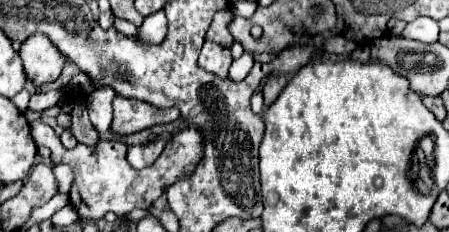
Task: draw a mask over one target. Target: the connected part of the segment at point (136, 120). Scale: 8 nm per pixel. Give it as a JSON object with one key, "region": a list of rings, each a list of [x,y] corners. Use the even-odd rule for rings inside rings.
{"region":[[[116,97],[112,101],[114,105],[114,119],[112,119],[112,131],[120,135],[138,133],[142,129],[160,125],[160,123],[172,123],[180,117],[178,109],[158,109],[150,103],[144,103],[140,99],[126,99]]]}

